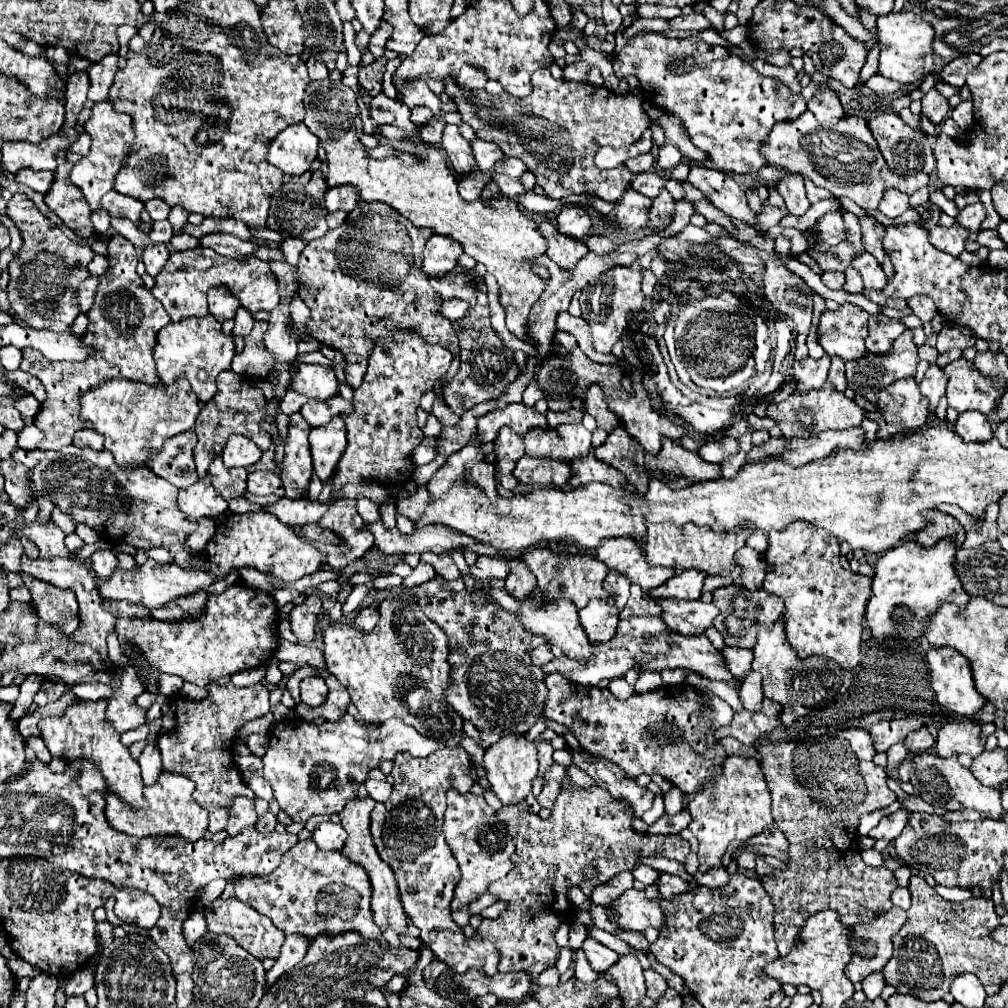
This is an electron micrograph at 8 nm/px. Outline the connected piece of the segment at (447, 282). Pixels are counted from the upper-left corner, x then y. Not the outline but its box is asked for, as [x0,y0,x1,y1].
[430,266,478,307]

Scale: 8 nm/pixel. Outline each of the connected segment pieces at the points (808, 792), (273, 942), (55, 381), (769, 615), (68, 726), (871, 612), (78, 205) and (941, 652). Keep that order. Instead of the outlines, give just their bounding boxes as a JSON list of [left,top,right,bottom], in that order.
[[756,728,896,956],[204,898,284,960],[22,266,170,450],[712,584,784,648],[40,698,146,810],[866,538,970,630],[44,154,96,238],[928,648,986,718]]

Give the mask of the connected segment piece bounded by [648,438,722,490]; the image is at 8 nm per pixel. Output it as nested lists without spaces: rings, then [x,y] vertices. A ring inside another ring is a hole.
[[[662,438],[662,450],[658,456],[648,458],[648,468],[652,476],[672,490],[686,488],[690,484],[702,480],[718,480],[720,464],[710,464],[698,456],[698,452],[690,452],[680,444],[674,444],[670,438]]]

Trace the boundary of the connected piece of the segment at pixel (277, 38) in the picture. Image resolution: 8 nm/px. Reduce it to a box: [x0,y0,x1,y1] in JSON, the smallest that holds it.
[260,2,306,54]

